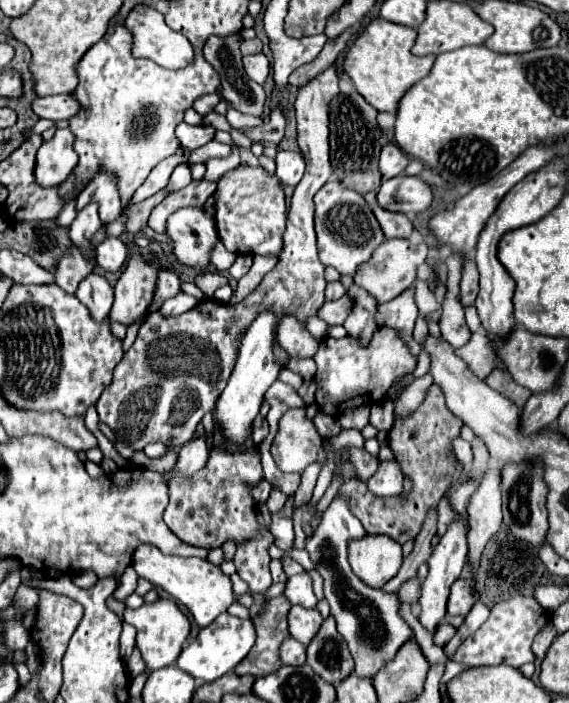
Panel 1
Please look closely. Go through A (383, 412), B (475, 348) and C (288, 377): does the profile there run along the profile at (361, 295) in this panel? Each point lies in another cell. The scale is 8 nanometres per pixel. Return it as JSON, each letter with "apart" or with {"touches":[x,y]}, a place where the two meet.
{"A":"apart","B":"apart","C":"apart"}

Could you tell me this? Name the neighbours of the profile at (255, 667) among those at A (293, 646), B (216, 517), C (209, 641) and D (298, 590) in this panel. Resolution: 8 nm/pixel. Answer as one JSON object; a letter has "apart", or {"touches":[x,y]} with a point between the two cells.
{"A":{"touches":[278,651]},"B":{"touches":[262,611]},"C":{"touches":[252,645]},"D":{"touches":[287,599]}}

